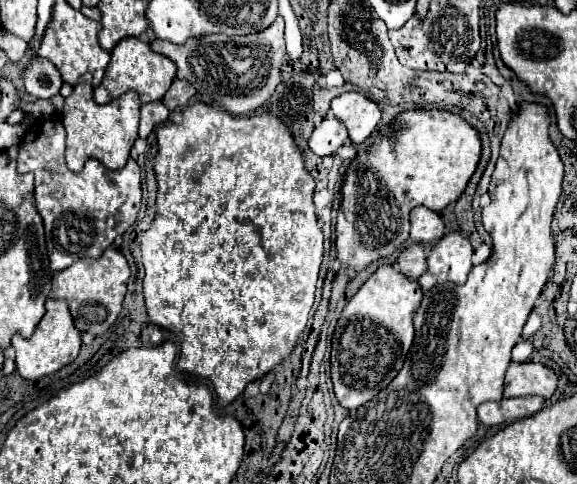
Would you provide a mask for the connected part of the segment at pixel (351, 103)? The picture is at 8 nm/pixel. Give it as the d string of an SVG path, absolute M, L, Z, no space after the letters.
M344 92L330 104L334 116L348 128L348 136L354 144L370 138L380 122L380 108L376 102L358 92Z

